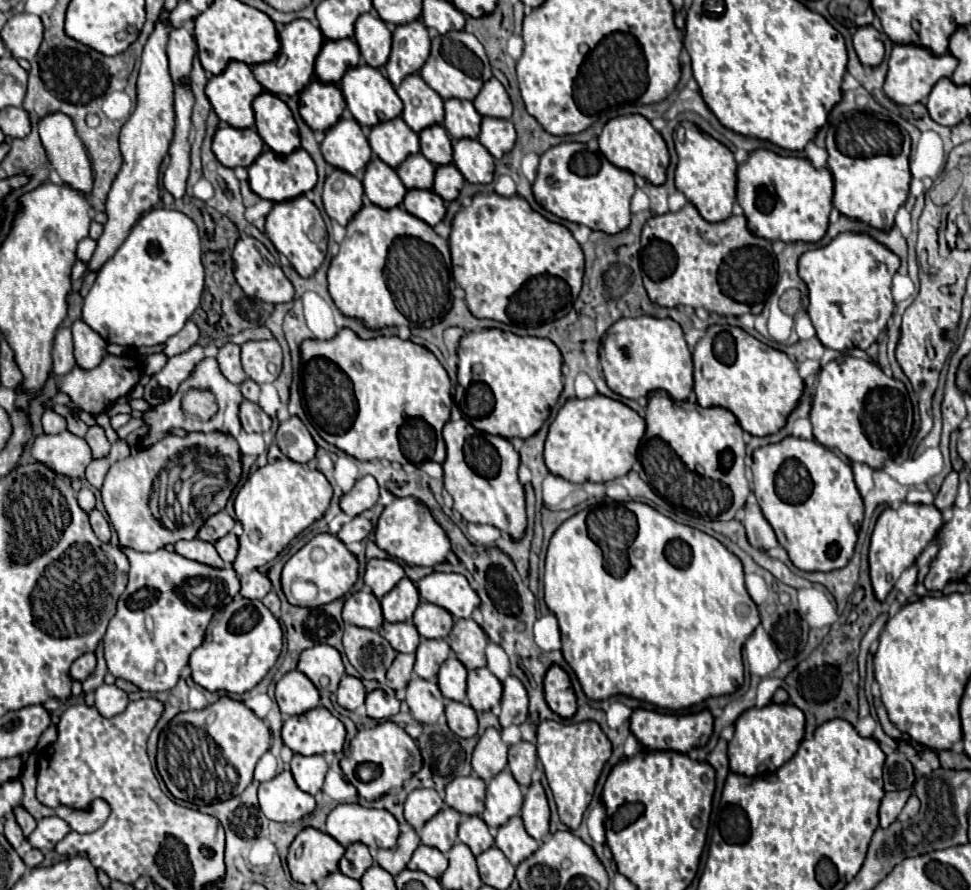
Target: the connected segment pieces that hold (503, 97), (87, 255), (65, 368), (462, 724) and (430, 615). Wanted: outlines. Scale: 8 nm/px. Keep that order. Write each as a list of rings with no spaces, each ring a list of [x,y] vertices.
[[[493,77],[485,87],[481,87],[477,99],[473,99],[473,105],[481,115],[509,119],[511,117],[511,101],[505,91],[505,87]]]
[[[85,237],[85,239],[79,243],[79,247],[77,247],[77,259],[81,259],[83,263],[87,263],[87,261],[91,259],[95,247],[97,247],[97,243],[95,243],[91,237]]]
[[[61,327],[53,343],[53,373],[55,377],[61,377],[61,375],[67,375],[73,367],[75,367],[75,355],[73,355],[71,329]]]
[[[459,701],[445,703],[445,715],[451,731],[459,737],[473,737],[477,733],[477,715],[473,707]]]
[[[425,601],[419,603],[413,621],[419,635],[425,639],[447,639],[453,627],[453,617],[449,615],[449,611]]]

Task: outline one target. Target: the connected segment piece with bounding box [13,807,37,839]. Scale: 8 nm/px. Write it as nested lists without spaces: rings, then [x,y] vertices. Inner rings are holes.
[[[17,807],[15,811],[15,817],[17,817],[17,823],[21,825],[21,829],[23,829],[23,835],[25,835],[25,839],[33,833],[33,829],[35,829],[35,825],[37,825],[37,821],[23,809],[23,807]]]

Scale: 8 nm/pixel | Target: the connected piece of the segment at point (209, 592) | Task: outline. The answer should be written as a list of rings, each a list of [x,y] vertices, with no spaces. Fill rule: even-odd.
[[[157,549],[153,553],[125,551],[125,555],[131,563],[129,583],[123,595],[119,597],[117,613],[109,621],[103,639],[107,669],[115,677],[131,681],[143,691],[167,691],[177,685],[181,669],[187,665],[191,651],[203,643],[205,629],[213,613],[229,605],[231,599],[239,593],[241,589],[239,577],[233,571],[233,567],[223,567],[223,569],[209,567],[193,559],[185,559],[175,551],[165,551],[165,549]]]

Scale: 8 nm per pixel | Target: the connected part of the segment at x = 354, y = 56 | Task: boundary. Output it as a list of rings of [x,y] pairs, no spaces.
[[[351,37],[337,41],[325,39],[315,59],[315,75],[323,83],[339,83],[343,73],[349,67],[355,67],[359,59],[361,59],[359,47]]]

